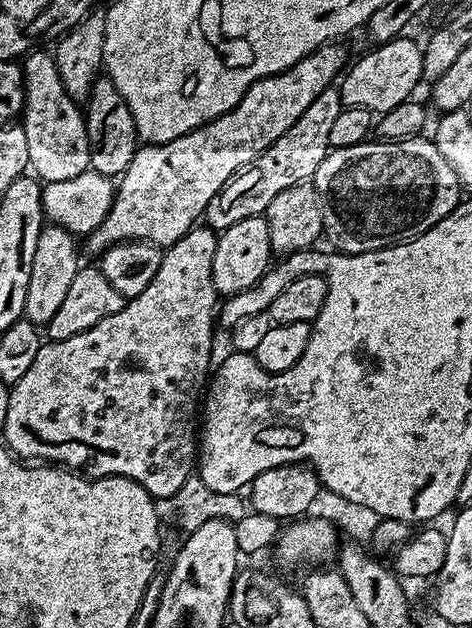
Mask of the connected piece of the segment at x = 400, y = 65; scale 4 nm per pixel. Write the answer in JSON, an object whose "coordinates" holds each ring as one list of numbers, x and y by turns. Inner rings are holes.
{"coordinates":[[401,35,393,41,371,48,358,62,351,64,345,70,340,81,340,92,343,106,368,109,375,115,386,113,392,107,411,100,414,88,422,76,423,46,409,41,406,35]]}

